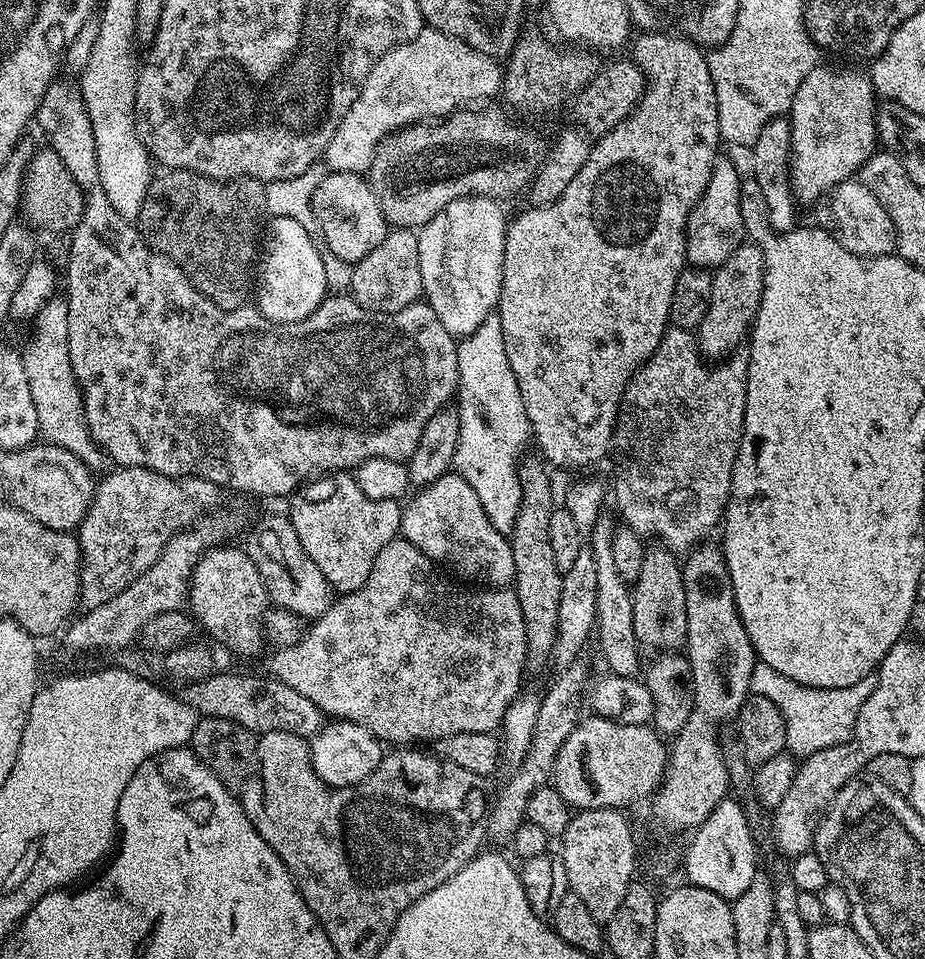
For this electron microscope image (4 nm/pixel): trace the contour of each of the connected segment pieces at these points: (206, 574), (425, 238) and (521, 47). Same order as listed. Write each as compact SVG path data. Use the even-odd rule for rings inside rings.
M228 547L213 548L198 562L188 585L187 603L197 625L203 631L205 628L217 645L227 648L233 657L256 656L266 648L264 613L270 607L268 591L247 551Z
M467 196L450 202L430 222L426 222L418 232L418 262L422 262L423 299L438 314L442 326L450 335L463 338L474 334L486 318L497 311L502 290L502 266L506 254L506 234L510 223L504 217L501 201L488 196Z
M532 32L529 36L528 33L521 35L516 41L516 47L511 56L507 57L502 72L502 97L509 104L509 109L517 108L528 116L556 112L568 99L569 103L579 96L582 89L596 77L596 73L601 71L601 57L595 51L581 50L576 46L557 46L551 39L548 40Z

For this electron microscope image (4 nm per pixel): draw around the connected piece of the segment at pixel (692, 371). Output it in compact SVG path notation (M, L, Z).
M669 327L664 333L658 350L630 378L620 403L620 413L616 416L616 431L614 433L614 456L620 459L620 469L616 472L616 508L620 511L623 523L638 535L651 538L677 554L687 554L701 542L707 541L712 527L721 523L724 509L728 506L728 495L732 489L732 471L736 455L742 442L742 430L746 418L746 386L748 385L748 354L747 351L737 350L731 356L716 362L708 363L700 355L699 339L687 328Z

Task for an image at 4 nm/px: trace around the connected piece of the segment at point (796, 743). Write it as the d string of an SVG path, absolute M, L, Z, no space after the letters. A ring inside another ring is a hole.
M757 661L751 674L751 693L769 698L782 711L786 722L786 750L797 758L807 758L818 750L844 744L853 734L858 712L878 686L878 674L872 673L852 686L836 688L806 687L784 674L778 674L772 666Z

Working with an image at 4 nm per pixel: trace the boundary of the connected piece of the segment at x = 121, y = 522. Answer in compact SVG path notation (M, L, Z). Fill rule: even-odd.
M117 467L103 481L96 485L96 492L92 496L92 505L89 506L84 521L78 529L80 541L80 604L85 609L94 606L102 606L102 602L110 602L114 594L122 594L134 578L138 578L162 554L166 542L174 538L184 528L189 528L195 520L211 513L212 508L220 500L221 489L214 482L194 478L193 476L167 476L158 474L154 470L145 468L121 468Z

